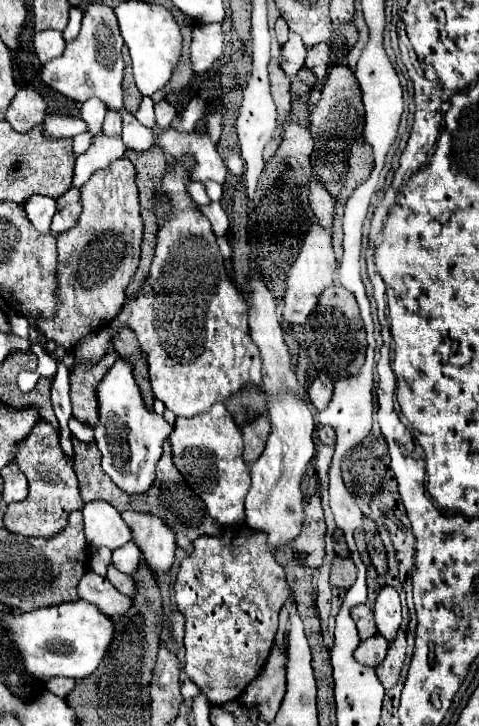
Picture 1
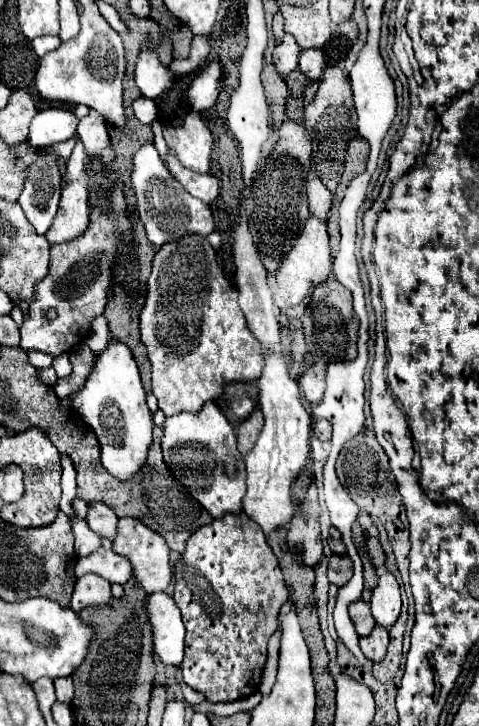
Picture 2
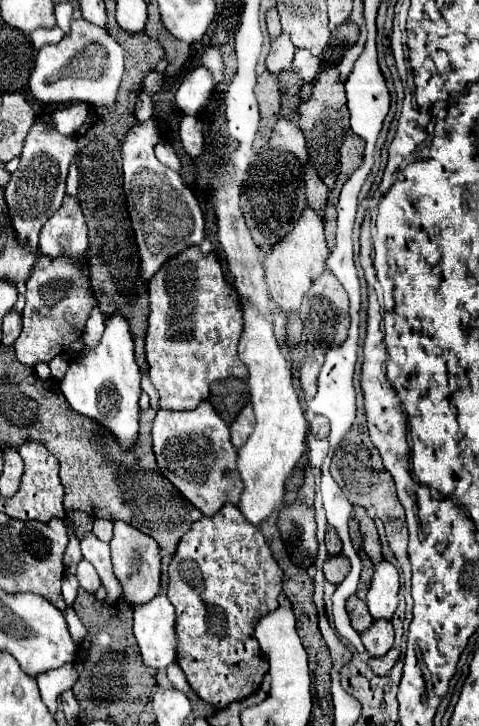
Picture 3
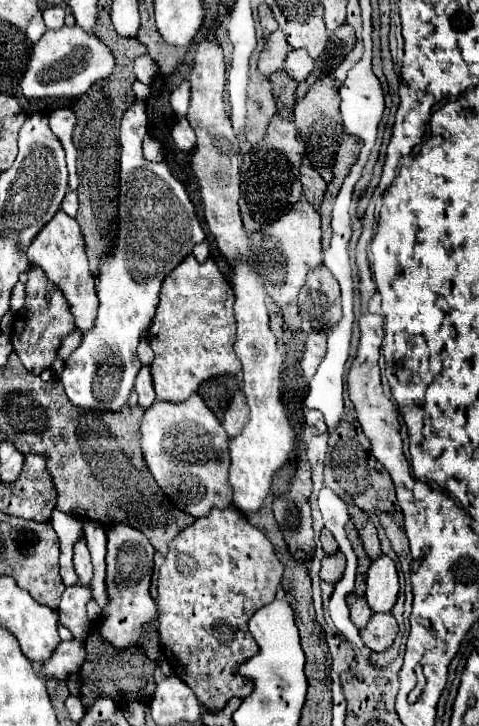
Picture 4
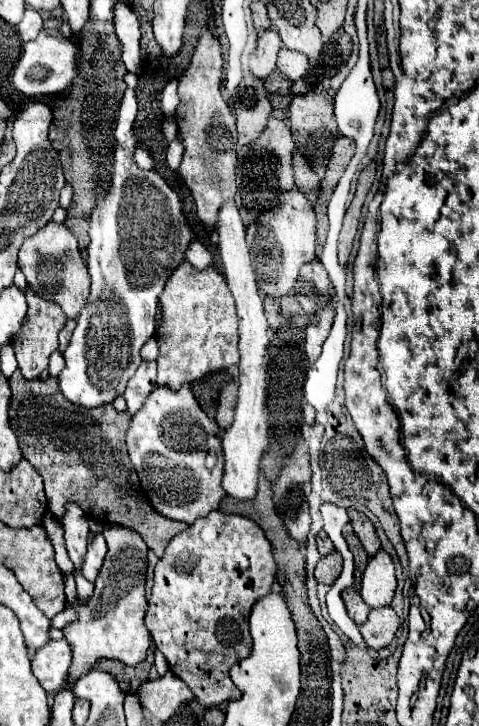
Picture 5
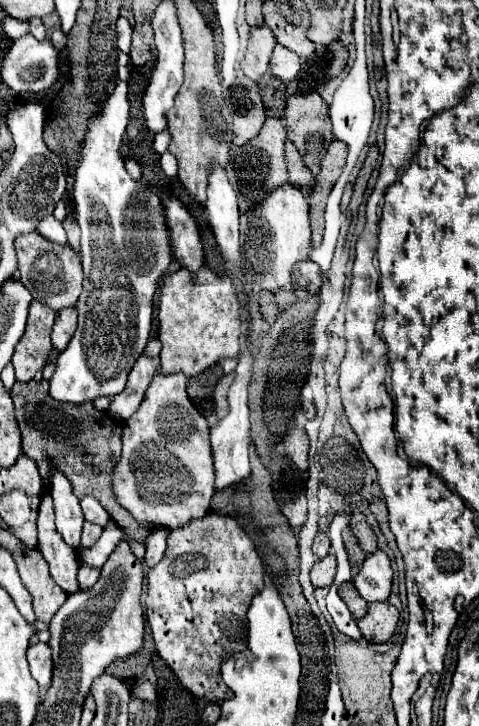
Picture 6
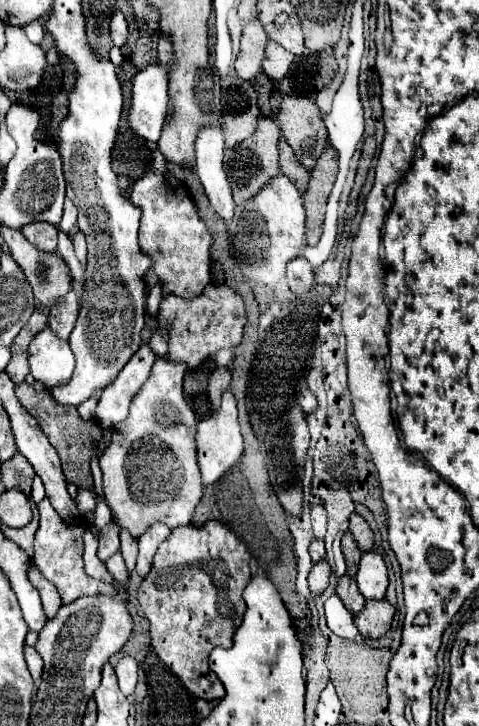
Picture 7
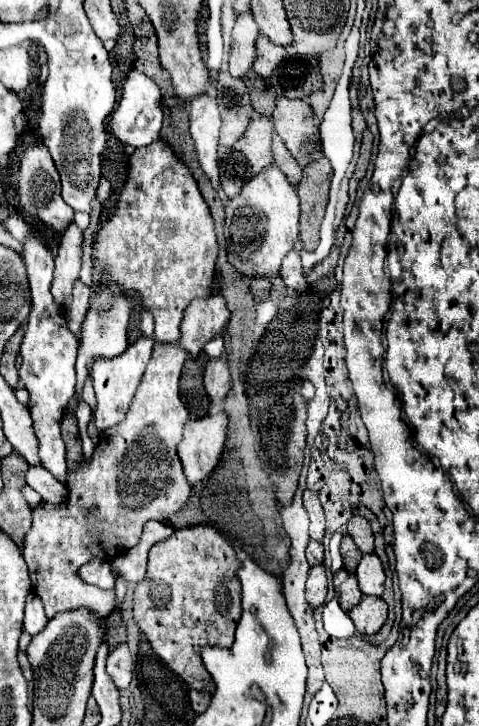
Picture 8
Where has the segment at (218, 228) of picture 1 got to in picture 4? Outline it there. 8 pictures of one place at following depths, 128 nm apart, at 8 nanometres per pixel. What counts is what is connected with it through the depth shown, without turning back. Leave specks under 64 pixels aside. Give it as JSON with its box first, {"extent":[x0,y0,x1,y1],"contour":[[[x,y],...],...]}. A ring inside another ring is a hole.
{"extent":[60,100,204,412],"contour":[[[136,100],[130,104],[126,114],[122,116],[120,122],[120,228],[118,228],[118,246],[114,254],[110,254],[106,260],[100,264],[100,274],[96,282],[98,298],[100,298],[100,308],[98,308],[98,318],[96,324],[90,332],[82,336],[82,344],[78,350],[70,354],[66,360],[64,372],[60,376],[62,386],[66,390],[66,396],[70,402],[78,408],[86,410],[104,410],[104,412],[120,412],[130,398],[130,392],[134,390],[134,380],[142,368],[138,356],[136,356],[136,346],[140,342],[140,336],[148,326],[152,324],[154,310],[158,304],[158,292],[162,280],[172,272],[190,252],[192,248],[204,240],[202,226],[198,222],[194,204],[188,198],[188,192],[182,182],[176,180],[172,174],[170,166],[166,162],[148,162],[142,154],[142,140],[148,134],[148,116],[144,102]]]}

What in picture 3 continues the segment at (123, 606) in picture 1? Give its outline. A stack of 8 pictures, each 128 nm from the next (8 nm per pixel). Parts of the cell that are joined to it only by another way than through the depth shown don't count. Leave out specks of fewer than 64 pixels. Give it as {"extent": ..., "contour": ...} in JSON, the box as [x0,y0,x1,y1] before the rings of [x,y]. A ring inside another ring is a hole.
{"extent":[66,560,102,644],"contour":[[[82,560],[82,562],[78,564],[76,578],[78,578],[80,586],[82,586],[84,590],[88,590],[90,594],[96,594],[96,590],[102,586],[102,584],[100,584],[100,578],[98,578],[98,574],[96,574],[96,570],[94,570],[94,566],[92,566],[90,562],[86,562],[86,560]],[[72,606],[66,608],[66,622],[68,622],[68,628],[70,628],[70,634],[72,634],[74,642],[76,642],[76,644],[82,642],[86,636],[86,629],[78,616],[76,616],[76,612],[74,612]]]}

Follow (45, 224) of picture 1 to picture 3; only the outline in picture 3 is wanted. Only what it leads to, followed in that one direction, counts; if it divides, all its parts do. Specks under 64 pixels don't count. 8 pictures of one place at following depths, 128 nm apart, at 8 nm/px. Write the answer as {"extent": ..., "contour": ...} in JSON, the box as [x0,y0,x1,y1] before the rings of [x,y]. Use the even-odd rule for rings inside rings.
{"extent":[6,124,78,246],"contour":[[[34,124],[28,132],[26,144],[22,148],[22,160],[16,172],[12,172],[12,180],[8,182],[6,204],[10,208],[12,226],[18,232],[20,240],[26,240],[30,246],[38,246],[38,234],[44,226],[44,218],[56,212],[62,206],[62,198],[66,194],[66,174],[68,166],[74,162],[78,152],[76,136],[64,136],[60,132],[46,132],[42,124]]]}

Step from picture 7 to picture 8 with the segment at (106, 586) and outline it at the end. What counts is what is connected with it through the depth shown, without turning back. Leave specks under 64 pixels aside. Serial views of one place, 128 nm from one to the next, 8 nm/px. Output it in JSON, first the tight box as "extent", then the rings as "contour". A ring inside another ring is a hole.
{"extent":[24,344,192,618],"contour":[[[154,344],[150,364],[126,418],[102,436],[94,450],[92,464],[82,462],[80,470],[68,472],[68,500],[58,506],[42,502],[34,508],[32,528],[24,538],[24,560],[30,570],[32,590],[44,602],[48,618],[82,606],[106,618],[116,608],[115,591],[87,584],[78,576],[78,568],[96,554],[110,560],[118,556],[118,550],[124,552],[132,548],[138,544],[148,520],[166,522],[188,504],[192,484],[186,480],[176,450],[182,440],[182,428],[190,416],[178,392],[186,358],[188,354],[176,344]],[[94,504],[98,510],[90,510]],[[94,546],[102,552],[88,552],[88,548]]]}

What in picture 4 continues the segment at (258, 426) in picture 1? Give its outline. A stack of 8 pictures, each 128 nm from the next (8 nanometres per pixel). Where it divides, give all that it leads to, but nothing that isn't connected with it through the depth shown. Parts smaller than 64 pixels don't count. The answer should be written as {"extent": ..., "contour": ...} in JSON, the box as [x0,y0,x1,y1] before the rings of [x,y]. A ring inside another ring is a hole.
{"extent":[222,392,250,438],"contour":[[[236,392],[228,412],[224,414],[224,422],[222,422],[226,434],[230,438],[238,436],[238,432],[242,432],[242,426],[246,426],[248,418],[250,418],[250,410],[246,408],[246,398],[242,396],[242,392]]]}

